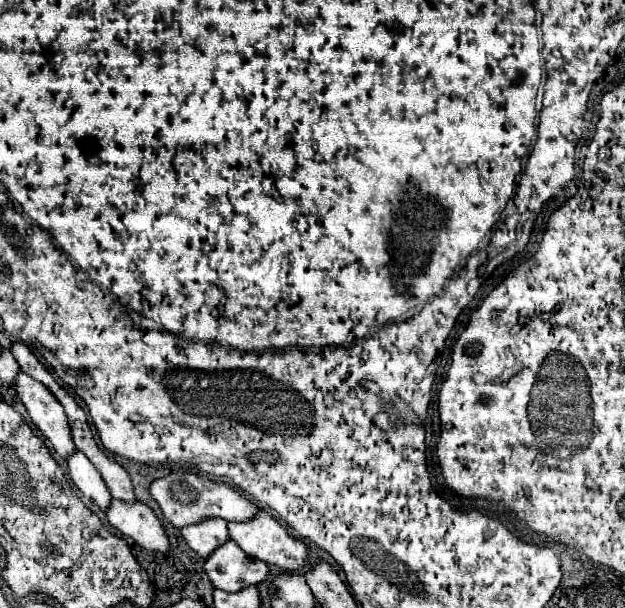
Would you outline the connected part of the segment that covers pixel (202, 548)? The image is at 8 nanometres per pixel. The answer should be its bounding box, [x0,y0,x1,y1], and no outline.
[180,518,230,558]

